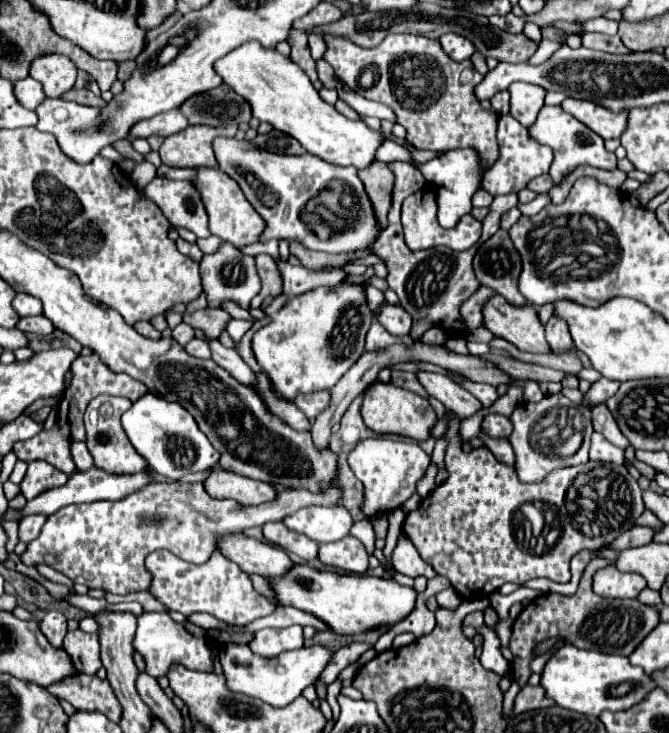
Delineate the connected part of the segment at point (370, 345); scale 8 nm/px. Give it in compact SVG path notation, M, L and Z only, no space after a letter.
M375 321L371 325L369 333L367 333L367 351L383 349L383 347L387 347L391 343L411 343L411 341L413 341L411 337L407 337L407 339L395 339L395 335L387 333L387 329Z

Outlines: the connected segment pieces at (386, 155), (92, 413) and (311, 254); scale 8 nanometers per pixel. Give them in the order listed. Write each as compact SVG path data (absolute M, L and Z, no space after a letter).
M383 141L383 145L377 149L377 159L383 159L383 161L407 161L407 159L403 159L403 147L399 147L393 141Z
M99 395L95 397L87 407L87 447L93 455L95 467L107 471L107 473L119 473L119 475L131 475L147 469L147 461L131 447L131 441L127 439L121 415L131 407L131 401L125 397L111 397L111 395Z
M291 241L289 243L289 251L291 255L295 255L303 267L307 269L313 269L313 271L321 271L321 269L343 269L345 265L365 257L365 255L373 255L373 249L367 247L363 251L353 251L353 253L339 253L339 255L333 255L333 253L319 253L319 251L311 251L307 247L303 247L301 243L297 241Z

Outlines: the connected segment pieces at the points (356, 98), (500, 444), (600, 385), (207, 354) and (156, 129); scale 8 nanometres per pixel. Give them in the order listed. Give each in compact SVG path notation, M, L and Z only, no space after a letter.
M337 83L337 93L339 99L345 101L353 111L357 111L361 117L377 117L377 119L389 119L395 123L395 115L387 105L381 105L377 101L369 101L365 97L361 97L359 93L355 93L351 87L347 87L345 83Z
M483 431L479 437L485 441L485 445L497 457L497 461L501 461L505 465L515 465L515 451L507 439L493 439L493 437L487 437Z
M601 377L597 383L591 385L591 389L585 393L587 401L593 403L593 405L599 405L599 403L605 403L611 395L615 395L615 391L619 389L619 381L611 381L611 379L605 379Z
M193 339L191 343L185 345L185 351L189 355L195 355L199 359L211 359L211 351L209 351L209 345L203 341L203 339Z
M169 111L163 115L157 115L155 119L147 119L143 123L137 123L135 129L131 129L131 135L135 137L149 137L149 135L161 135L169 137L189 127L187 117L183 117L179 111Z

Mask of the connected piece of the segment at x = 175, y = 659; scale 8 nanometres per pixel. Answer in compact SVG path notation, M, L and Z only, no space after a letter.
M143 613L137 623L137 633L133 637L133 649L141 653L147 661L147 673L151 677L163 677L167 675L171 663L179 663L185 667L191 667L195 671L213 671L213 659L211 659L211 645L203 637L191 635L185 625L175 623L167 613Z

